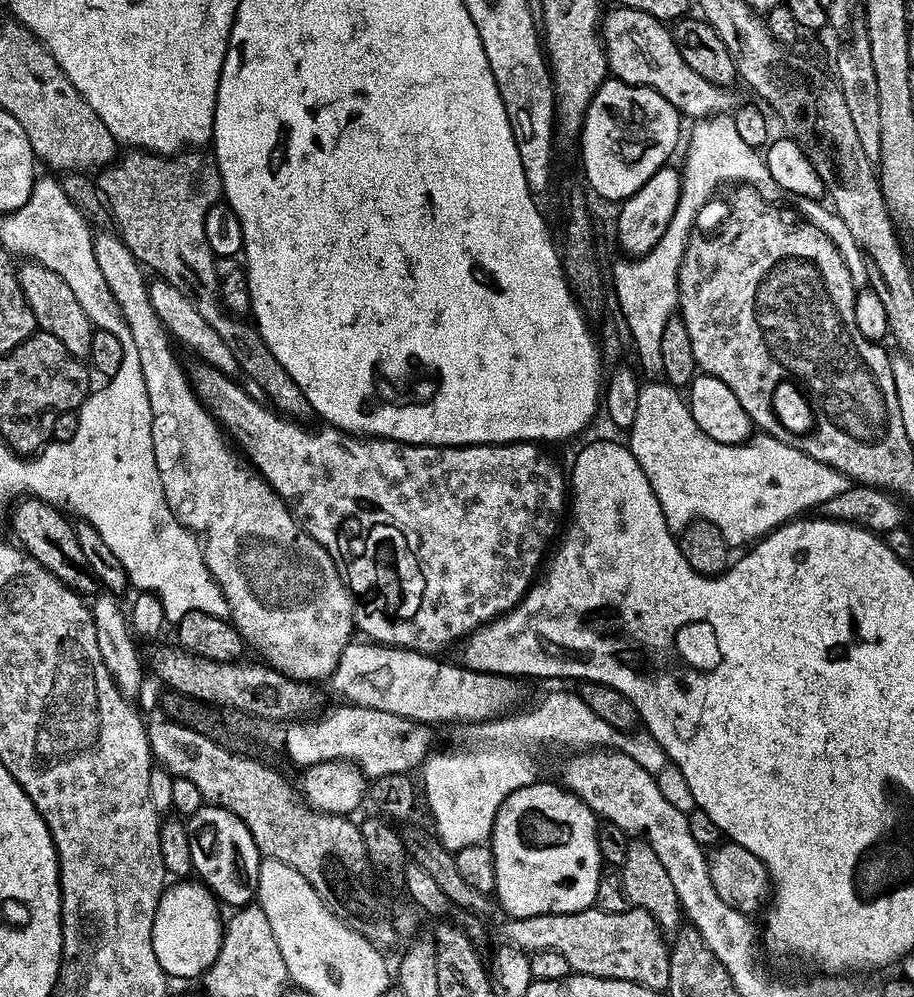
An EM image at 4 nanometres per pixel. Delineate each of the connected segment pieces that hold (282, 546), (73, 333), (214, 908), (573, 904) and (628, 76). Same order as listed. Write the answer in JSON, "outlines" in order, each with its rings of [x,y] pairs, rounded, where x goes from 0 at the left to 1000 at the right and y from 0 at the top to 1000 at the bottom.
{"outlines":[[[[123,233],[108,234],[102,245],[107,271],[112,271],[112,279],[116,279],[116,287],[123,292],[136,322],[142,327],[142,335],[147,335],[151,359],[155,359],[155,379],[166,408],[168,459],[188,519],[218,541],[225,568],[244,592],[254,613],[253,625],[258,627],[268,643],[275,649],[277,646],[298,670],[321,682],[358,683],[392,634],[389,606],[372,571],[358,552],[348,548],[340,536],[333,533],[321,511],[312,506],[288,477],[264,460],[259,450],[251,444],[242,428],[210,392],[207,374],[197,366],[188,350],[189,340],[165,306],[164,285],[162,281],[158,282],[159,270],[143,251],[130,236]]],[[[26,263],[20,269],[24,295],[28,295],[28,303],[33,303],[33,311],[37,311],[39,328],[45,333],[55,335],[81,355],[81,359],[95,362],[103,351],[103,335],[106,330],[101,328],[94,311],[81,299],[81,291],[72,287],[72,283],[59,271],[50,271],[50,267],[38,263]]],[[[204,883],[190,891],[185,890],[170,918],[168,955],[178,975],[189,984],[217,983],[225,979],[237,964],[245,943],[246,930],[244,921],[241,921],[240,904],[222,886],[210,886]]],[[[588,784],[579,790],[558,796],[538,834],[536,850],[543,866],[540,899],[546,910],[548,907],[560,923],[641,915],[651,908],[654,901],[656,880],[663,871],[660,861],[656,860],[654,819],[631,798],[618,792],[612,785],[608,786]]],[[[671,7],[668,11],[666,16],[664,13],[660,17],[659,35],[665,55],[665,70],[673,79],[693,84],[695,88],[710,88],[724,94],[733,106],[743,110],[745,117],[753,119],[754,116],[757,122],[804,113],[807,107],[804,91],[781,86],[772,82],[768,74],[759,74],[759,70],[751,66],[751,58],[742,54],[735,28],[728,21],[693,8]]]]}

